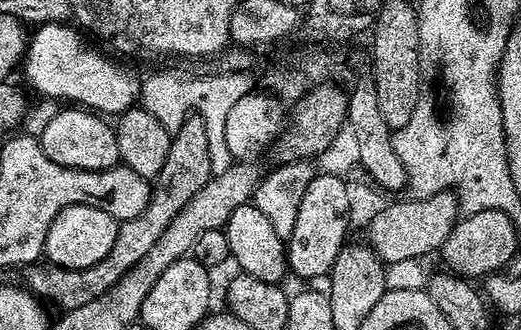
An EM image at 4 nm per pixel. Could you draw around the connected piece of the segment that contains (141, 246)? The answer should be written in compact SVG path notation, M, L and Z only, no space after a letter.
M195 114L187 116L178 126L178 130L173 135L170 154L166 154L166 166L156 176L152 184L150 202L146 202L146 210L138 214L135 218L119 221L115 225L116 237L112 240L112 245L108 248L108 253L100 261L89 263L86 268L59 268L51 262L37 262L35 264L25 264L19 269L19 283L27 288L37 300L47 302L53 309L61 313L70 310L78 310L78 306L86 306L86 302L94 302L106 290L110 290L128 273L131 268L150 250L154 250L154 242L162 238L166 231L166 226L174 222L174 218L206 186L206 182L214 175L214 153L210 150L210 138L206 138L206 122Z

